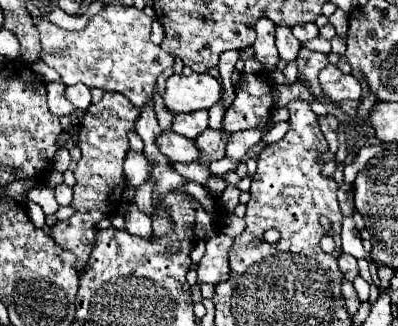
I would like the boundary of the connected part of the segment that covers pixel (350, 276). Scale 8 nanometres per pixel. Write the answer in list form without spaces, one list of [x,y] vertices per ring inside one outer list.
[[[341,254],[339,256],[339,268],[341,268],[345,280],[349,280],[349,282],[353,282],[355,276],[359,274],[359,270],[357,270],[357,258],[353,258],[351,254]]]

